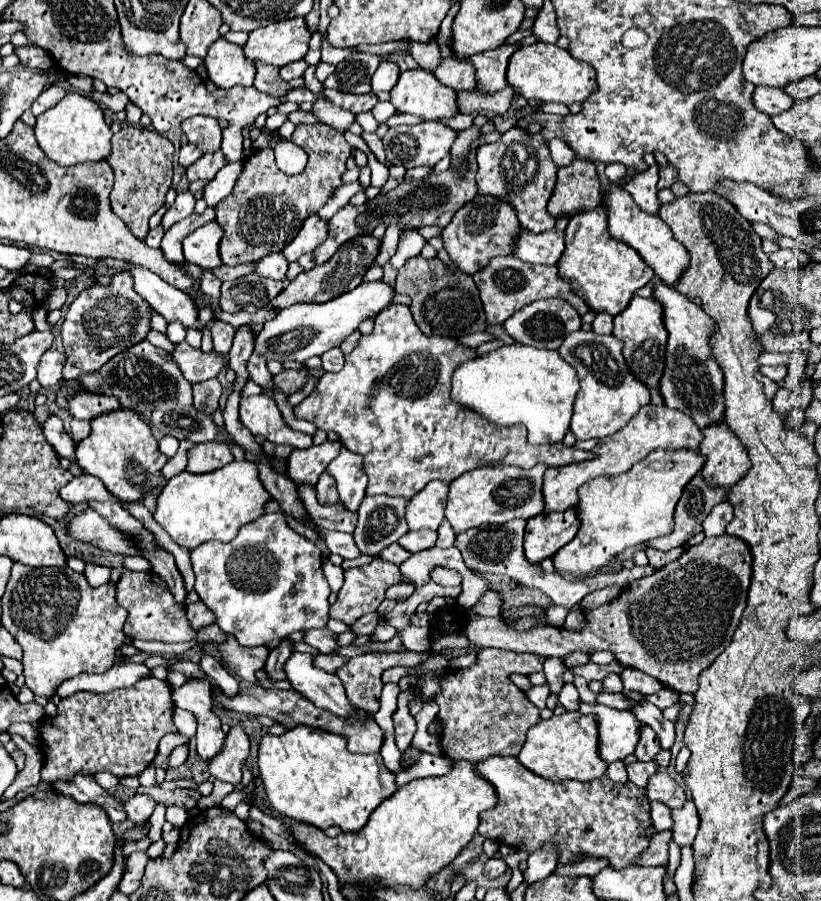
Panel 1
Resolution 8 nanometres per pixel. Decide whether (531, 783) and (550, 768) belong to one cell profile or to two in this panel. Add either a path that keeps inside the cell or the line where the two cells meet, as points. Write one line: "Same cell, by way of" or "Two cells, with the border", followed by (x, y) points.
Two cells, with the border (517, 757), (517, 760), (527, 770), (551, 782), (590, 782), (595, 780), (595, 778), (606, 775)

